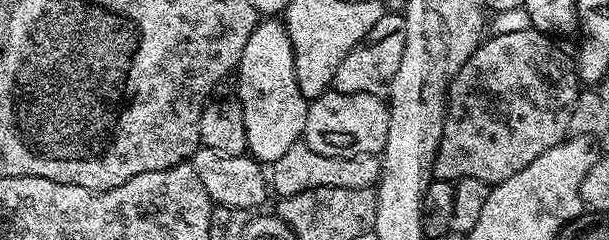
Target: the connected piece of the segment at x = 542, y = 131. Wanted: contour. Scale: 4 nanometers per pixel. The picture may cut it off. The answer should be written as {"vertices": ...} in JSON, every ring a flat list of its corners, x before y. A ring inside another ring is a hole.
{"vertices":[[532,28,521,29,520,32,492,34,490,37,484,38,478,49,473,53,473,57,469,57,469,61,465,61,465,65,461,65,461,69,453,77,451,88,447,91,445,125,441,133,433,172,436,180,458,181,465,177,477,177,477,181,485,181,489,185,494,185,513,177,513,173,521,173,521,169,525,169,525,165,529,165,529,161,541,157,541,153,545,153,545,149,553,149,553,145,557,145,568,138,573,109,578,103,581,92,581,80,572,56,570,59,551,39,554,38,550,34]]}

